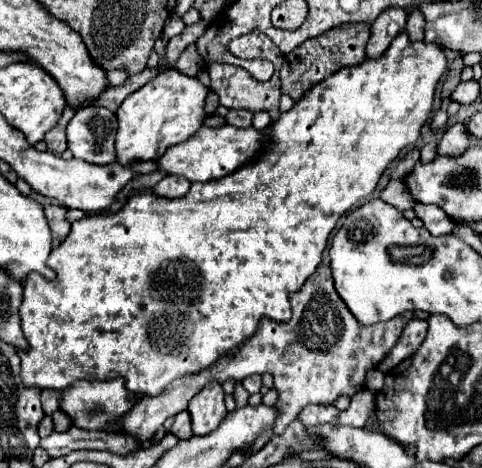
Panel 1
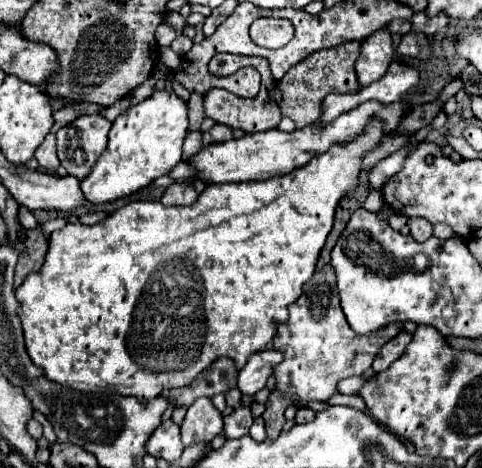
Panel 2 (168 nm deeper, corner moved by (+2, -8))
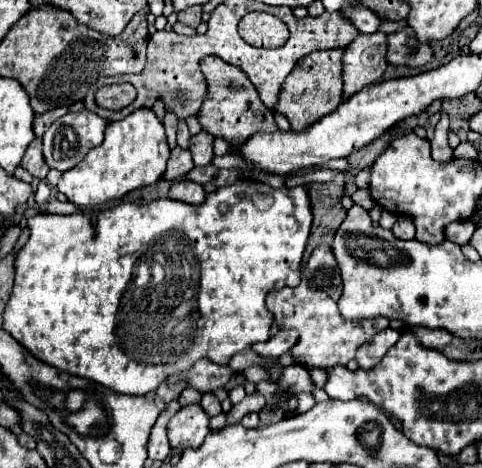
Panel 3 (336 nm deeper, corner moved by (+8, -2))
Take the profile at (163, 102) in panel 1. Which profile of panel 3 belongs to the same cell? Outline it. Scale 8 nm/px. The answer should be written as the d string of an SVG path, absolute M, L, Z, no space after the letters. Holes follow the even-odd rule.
M152 108L134 110L128 118L108 122L104 142L92 148L84 160L72 170L64 172L58 190L78 206L96 206L108 200L122 198L126 192L154 184L166 170L170 158L170 146L166 140L166 128Z

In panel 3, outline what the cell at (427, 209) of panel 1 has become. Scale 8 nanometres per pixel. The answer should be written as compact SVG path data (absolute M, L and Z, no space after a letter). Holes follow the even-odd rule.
M398 218L398 222L394 224L392 232L396 232L396 234L398 234L400 238L404 238L404 240L410 240L410 238L416 236L416 228L414 228L412 220L402 220L402 218Z

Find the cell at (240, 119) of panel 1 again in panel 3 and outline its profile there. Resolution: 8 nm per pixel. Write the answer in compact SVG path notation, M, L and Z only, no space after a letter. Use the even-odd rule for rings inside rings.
M200 130L190 138L190 152L194 156L194 166L206 166L214 156L214 136L206 130Z

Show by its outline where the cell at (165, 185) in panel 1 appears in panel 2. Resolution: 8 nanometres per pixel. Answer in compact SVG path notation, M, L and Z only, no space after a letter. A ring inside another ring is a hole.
M174 182L172 186L166 188L160 202L164 206L190 206L196 202L196 198L198 198L198 192L190 182Z

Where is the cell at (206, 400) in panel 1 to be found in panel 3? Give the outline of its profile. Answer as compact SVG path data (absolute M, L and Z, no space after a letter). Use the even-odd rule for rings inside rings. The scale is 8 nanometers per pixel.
M188 404L178 410L176 416L168 422L168 438L172 448L196 448L210 434L210 416L202 410L200 404Z

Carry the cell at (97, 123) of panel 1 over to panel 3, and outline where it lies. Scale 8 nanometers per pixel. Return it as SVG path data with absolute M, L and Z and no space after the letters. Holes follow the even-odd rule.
M82 110L82 112L68 112L66 116L58 118L44 134L44 158L46 164L50 168L56 168L60 172L66 172L70 168L74 168L90 148L98 146L104 138L104 128L106 128L106 120L100 118L98 114L90 112L90 110Z

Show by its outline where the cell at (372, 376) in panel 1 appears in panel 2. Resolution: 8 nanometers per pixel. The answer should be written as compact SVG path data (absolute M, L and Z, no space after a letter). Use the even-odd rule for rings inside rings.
M350 376L350 378L344 378L338 382L338 394L354 394L358 392L358 388L364 384L366 380L362 376Z

